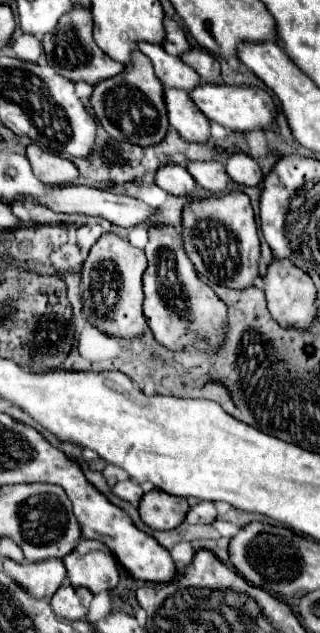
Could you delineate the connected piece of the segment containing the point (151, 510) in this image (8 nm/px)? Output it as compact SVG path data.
M158 488L144 494L140 500L140 518L156 530L172 530L180 526L188 514L190 506L186 498L166 494Z

